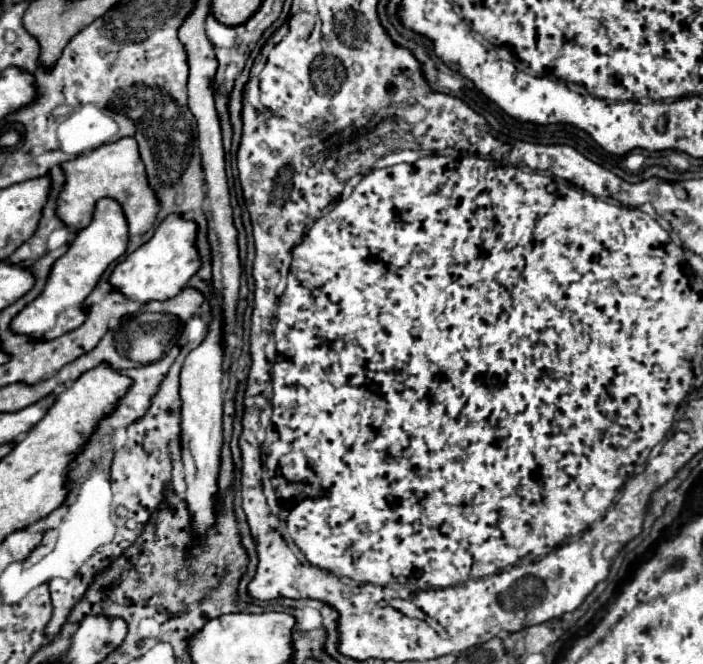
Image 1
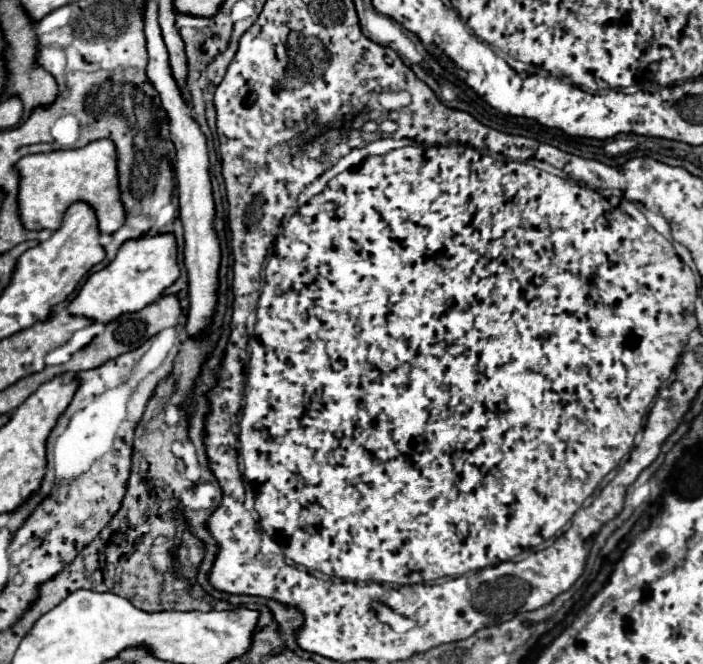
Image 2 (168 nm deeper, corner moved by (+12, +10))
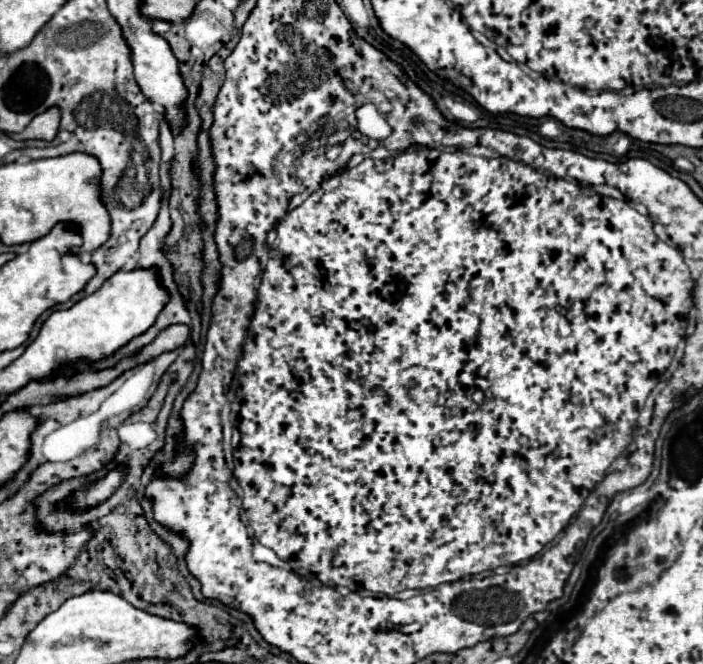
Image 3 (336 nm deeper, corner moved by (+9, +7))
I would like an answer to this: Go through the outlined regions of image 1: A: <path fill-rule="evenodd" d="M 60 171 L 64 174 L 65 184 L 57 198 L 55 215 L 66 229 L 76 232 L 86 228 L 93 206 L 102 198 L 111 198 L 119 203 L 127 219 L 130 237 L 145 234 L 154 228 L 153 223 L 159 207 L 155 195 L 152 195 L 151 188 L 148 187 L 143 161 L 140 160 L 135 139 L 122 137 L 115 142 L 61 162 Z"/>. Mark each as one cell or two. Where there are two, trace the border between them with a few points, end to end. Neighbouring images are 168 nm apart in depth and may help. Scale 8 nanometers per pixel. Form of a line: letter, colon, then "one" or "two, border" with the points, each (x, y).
A: one

